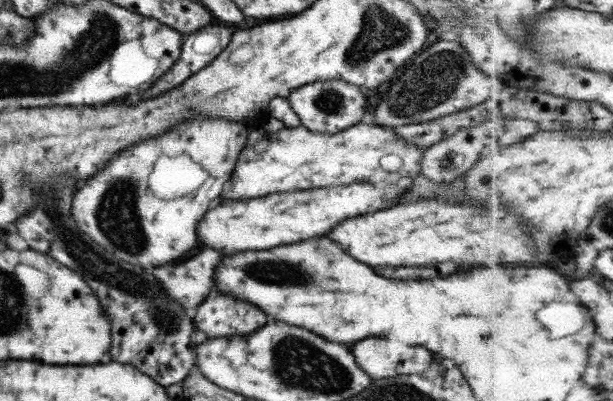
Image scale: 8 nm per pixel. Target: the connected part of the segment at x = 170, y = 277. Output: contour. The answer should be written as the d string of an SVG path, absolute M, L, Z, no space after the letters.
M205 247L183 263L166 263L150 270L166 296L192 312L213 291L213 267L219 263L219 259L219 253Z

